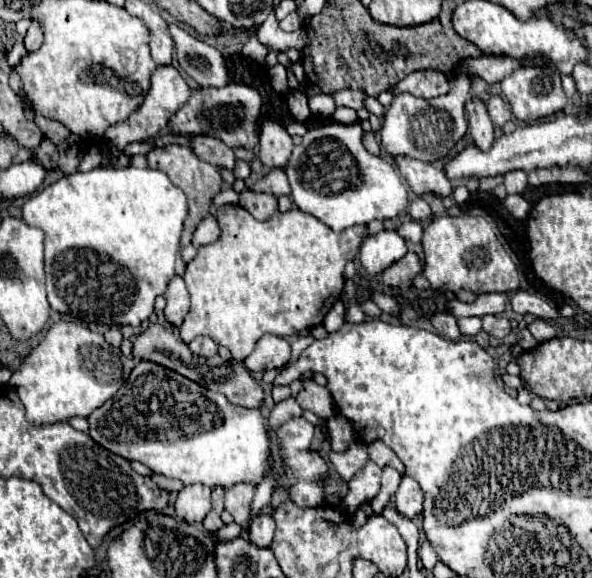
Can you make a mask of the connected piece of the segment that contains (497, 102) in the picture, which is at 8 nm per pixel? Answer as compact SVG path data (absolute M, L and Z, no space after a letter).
M492 96L490 102L488 102L488 114L492 118L492 122L496 126L504 126L510 118L512 118L512 110L510 110L510 104L502 98L502 96Z

